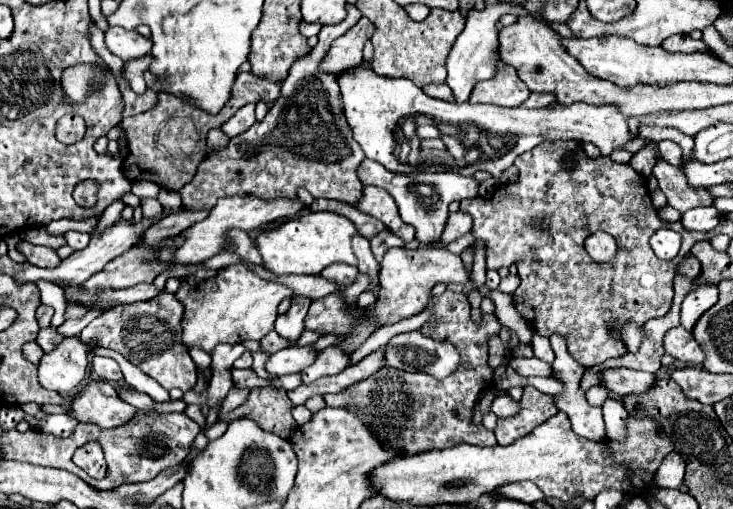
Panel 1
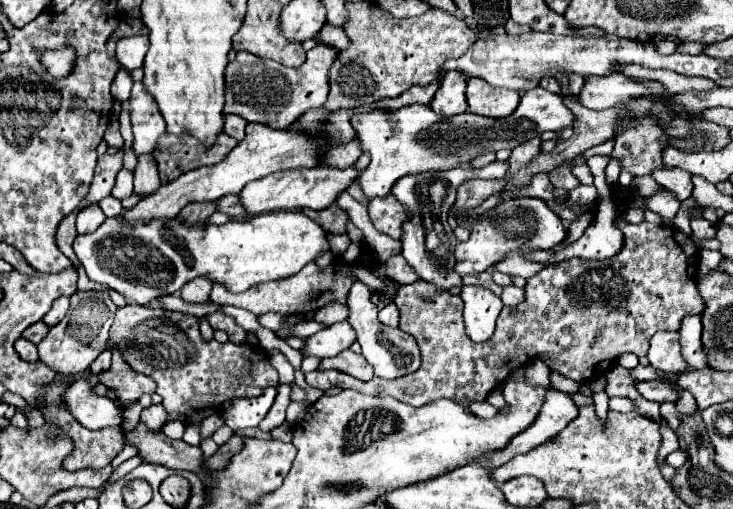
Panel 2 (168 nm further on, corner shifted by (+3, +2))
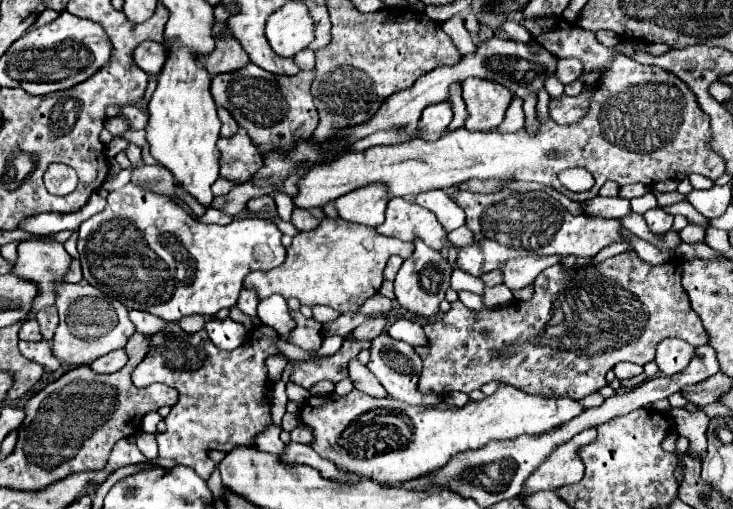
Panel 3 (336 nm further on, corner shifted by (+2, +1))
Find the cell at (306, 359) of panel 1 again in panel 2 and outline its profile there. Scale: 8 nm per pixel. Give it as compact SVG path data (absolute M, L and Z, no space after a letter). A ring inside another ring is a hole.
M339 322L329 328L319 330L317 334L305 340L305 348L301 356L315 356L315 358L329 358L343 350L347 350L355 342L355 330L351 330L349 322Z

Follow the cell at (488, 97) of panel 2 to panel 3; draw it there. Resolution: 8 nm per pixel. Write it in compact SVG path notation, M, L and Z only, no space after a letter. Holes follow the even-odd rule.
M466 79L462 83L462 97L468 109L464 127L468 131L494 131L506 115L512 93L490 79Z

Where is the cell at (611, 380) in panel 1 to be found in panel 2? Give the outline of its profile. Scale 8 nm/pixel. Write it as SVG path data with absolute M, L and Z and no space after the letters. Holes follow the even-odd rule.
M661 380L637 382L635 388L643 398L655 400L655 402L675 402L675 398L677 398L677 392L671 386L667 386L665 382L661 382Z

